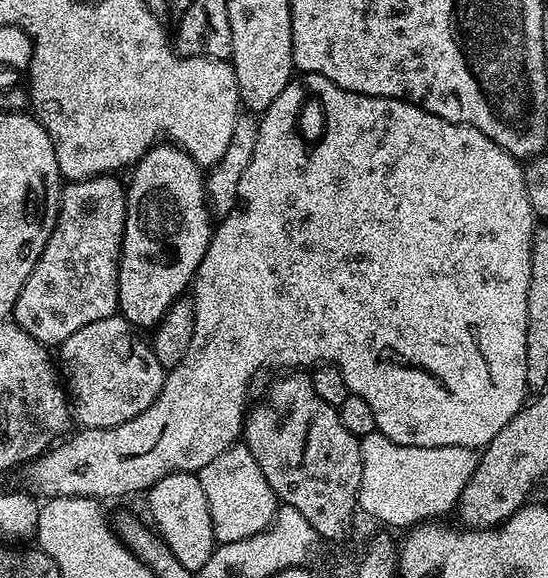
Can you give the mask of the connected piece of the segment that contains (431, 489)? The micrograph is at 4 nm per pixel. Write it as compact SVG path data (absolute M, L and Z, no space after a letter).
M376 431L360 438L363 475L359 483L357 504L360 512L404 530L423 521L456 510L463 487L475 475L479 457L467 447L407 447L396 445Z

